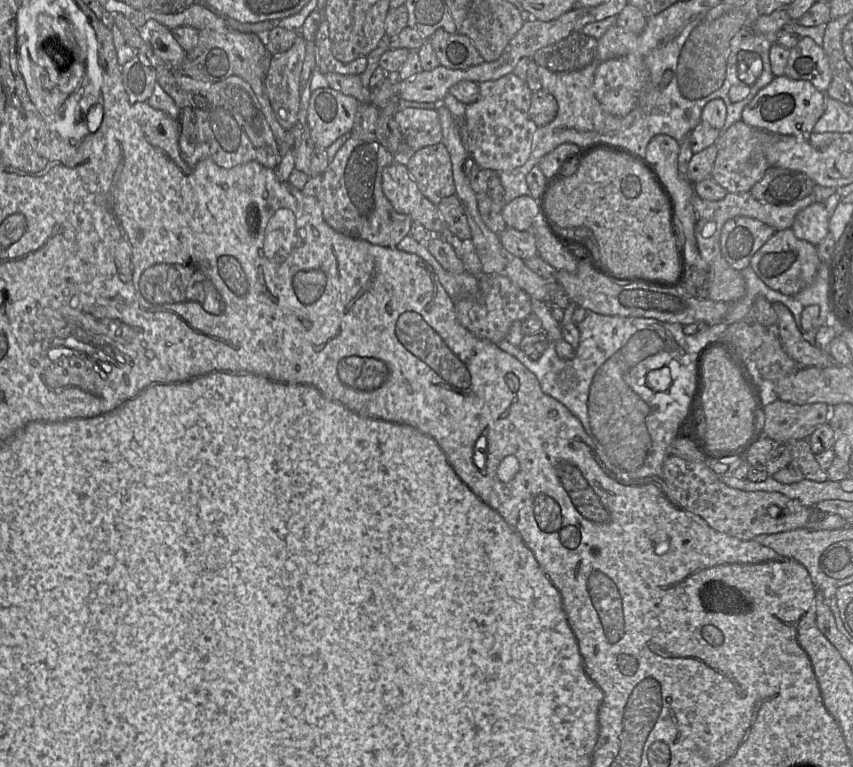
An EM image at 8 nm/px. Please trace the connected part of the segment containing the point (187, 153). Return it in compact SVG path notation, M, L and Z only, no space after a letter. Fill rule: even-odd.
M169 67L154 68L156 81L178 108L179 149L181 158L189 166L202 159L212 159L218 166L231 168L239 164L256 161L275 169L280 161L279 143L264 116L260 103L247 81L238 76L230 76L221 81L199 80L176 73Z

